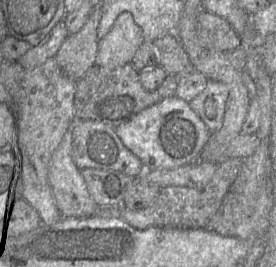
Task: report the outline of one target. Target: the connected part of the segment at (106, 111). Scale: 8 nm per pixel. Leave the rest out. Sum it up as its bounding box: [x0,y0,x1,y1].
[74,62,179,127]

